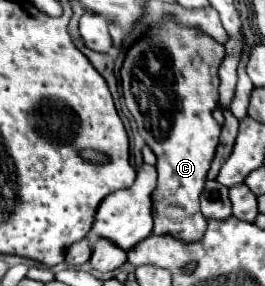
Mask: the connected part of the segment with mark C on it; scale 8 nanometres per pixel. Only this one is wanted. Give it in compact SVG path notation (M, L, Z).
M167 21L163 29L155 27L145 39L137 41L125 57L121 67L121 89L125 103L135 117L139 127L139 135L157 155L157 187L153 191L153 235L171 235L183 243L197 243L203 239L207 229L207 219L199 211L199 195L207 181L207 171L215 155L215 147L219 143L219 123L213 119L211 111L219 103L219 75L217 67L223 59L223 45L213 41L209 35L199 33L189 27L175 25Z

